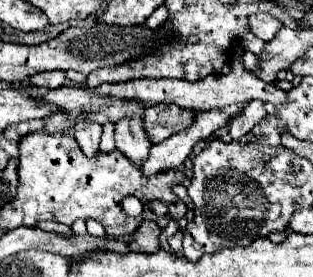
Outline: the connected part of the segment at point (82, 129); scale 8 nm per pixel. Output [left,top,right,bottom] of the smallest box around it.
[75,123,101,157]

